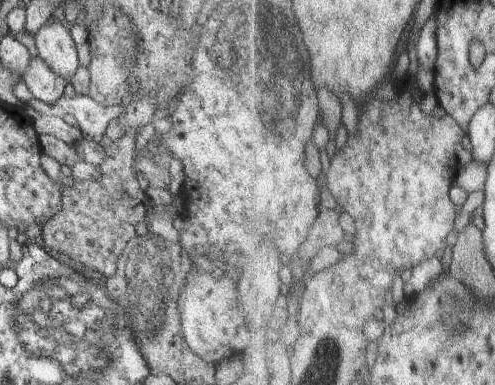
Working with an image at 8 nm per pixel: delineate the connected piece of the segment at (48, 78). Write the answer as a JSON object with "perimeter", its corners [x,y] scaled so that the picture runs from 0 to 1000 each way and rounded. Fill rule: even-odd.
{"perimeter":[[[77,143],[61,153],[42,205],[69,247],[69,255],[99,268],[125,249],[129,223],[137,216],[129,200],[115,195]]]}

